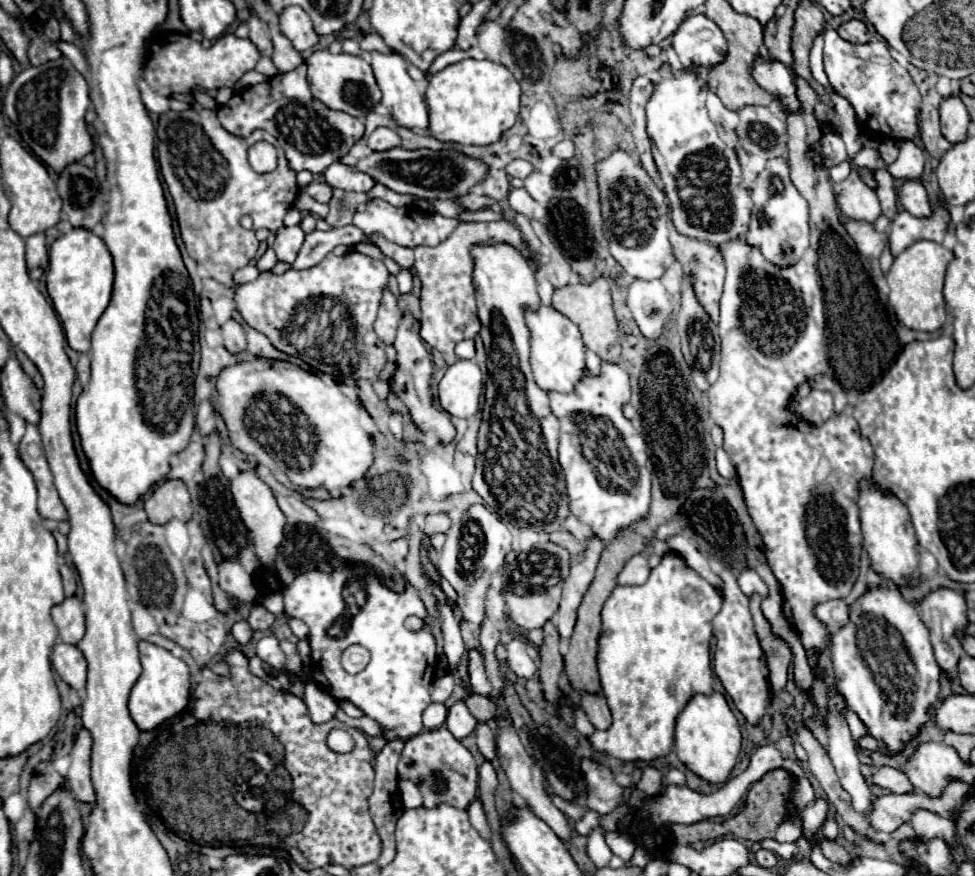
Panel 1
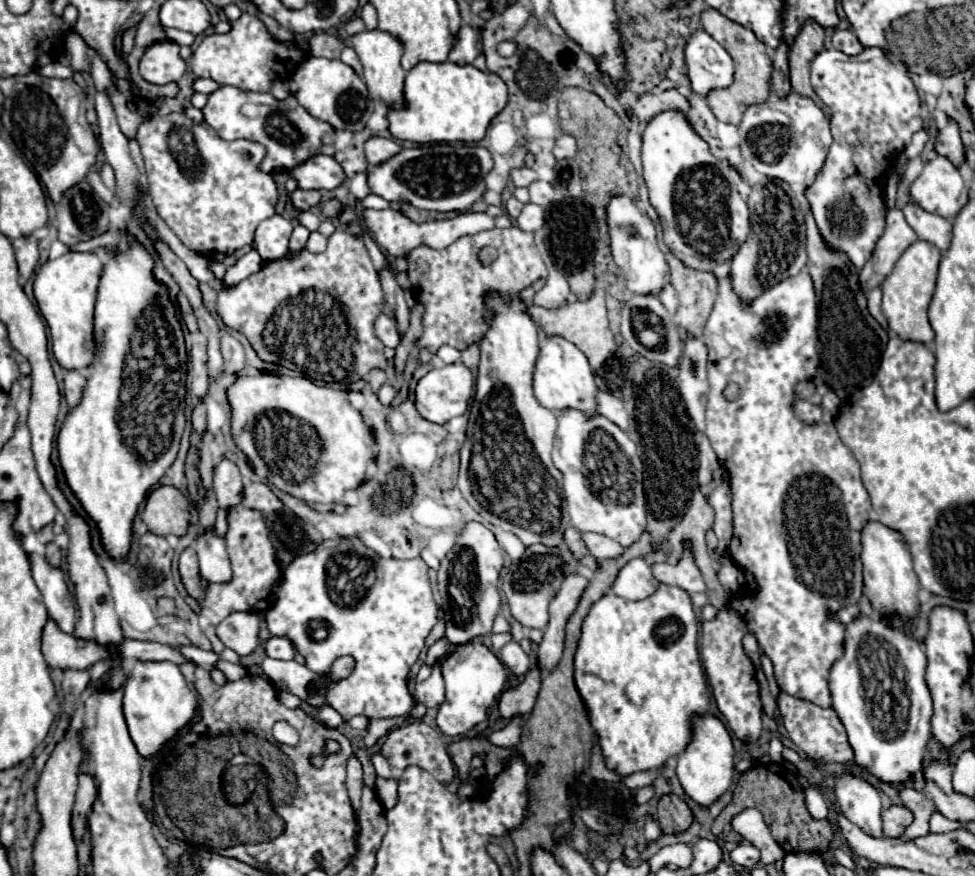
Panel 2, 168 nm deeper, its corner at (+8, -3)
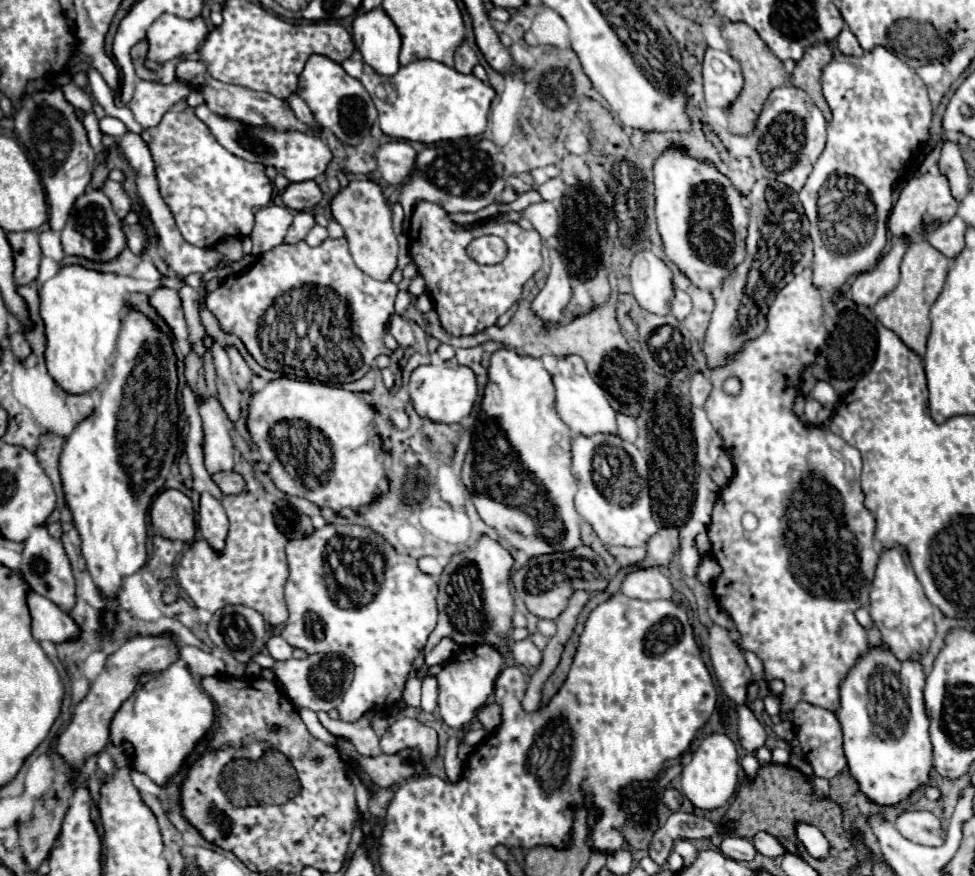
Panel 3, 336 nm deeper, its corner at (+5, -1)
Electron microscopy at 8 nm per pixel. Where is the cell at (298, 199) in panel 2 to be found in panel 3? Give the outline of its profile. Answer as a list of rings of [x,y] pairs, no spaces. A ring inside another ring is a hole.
[[[314,180],[312,182],[292,182],[282,192],[282,200],[290,210],[296,210],[296,212],[312,210],[322,200],[322,190]]]

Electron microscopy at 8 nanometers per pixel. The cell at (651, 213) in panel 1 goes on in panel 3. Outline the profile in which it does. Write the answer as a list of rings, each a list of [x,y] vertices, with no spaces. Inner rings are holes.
[[[650,248],[634,254],[630,262],[630,282],[632,294],[638,304],[654,314],[670,312],[672,298],[672,272]]]

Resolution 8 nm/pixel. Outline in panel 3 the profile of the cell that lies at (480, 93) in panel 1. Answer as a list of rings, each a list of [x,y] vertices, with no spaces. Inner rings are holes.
[[[356,50],[342,62],[342,68],[366,86],[376,104],[378,118],[382,118],[382,132],[396,140],[434,144],[440,140],[480,136],[486,130],[490,102],[496,98],[496,90],[490,86],[490,82],[482,82],[474,74],[462,74],[442,62],[428,58],[410,62],[392,78],[388,78],[376,74]]]

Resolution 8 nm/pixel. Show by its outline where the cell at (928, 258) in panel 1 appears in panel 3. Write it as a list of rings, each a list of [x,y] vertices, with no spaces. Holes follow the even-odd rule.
[[[926,240],[912,242],[900,264],[898,286],[884,298],[880,298],[878,304],[874,306],[874,314],[878,316],[878,320],[896,336],[900,336],[900,340],[920,356],[926,354],[926,340],[930,336],[928,312],[944,286],[946,274],[948,274],[948,258],[940,250],[936,250]]]

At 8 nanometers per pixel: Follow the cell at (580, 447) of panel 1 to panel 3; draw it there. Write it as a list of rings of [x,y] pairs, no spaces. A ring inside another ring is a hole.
[[[594,434],[594,436],[572,436],[572,476],[578,482],[576,512],[594,528],[602,544],[622,544],[622,546],[646,546],[648,538],[656,534],[658,526],[652,520],[652,506],[648,496],[648,464],[640,450],[622,440],[616,434]]]

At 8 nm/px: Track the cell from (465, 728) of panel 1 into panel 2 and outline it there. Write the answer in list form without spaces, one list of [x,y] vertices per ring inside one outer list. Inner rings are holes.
[[[467,642],[455,646],[455,650],[441,662],[441,672],[445,680],[445,702],[437,712],[437,726],[447,736],[467,734],[473,726],[487,718],[487,710],[495,704],[503,692],[507,680],[505,664],[481,642]]]

